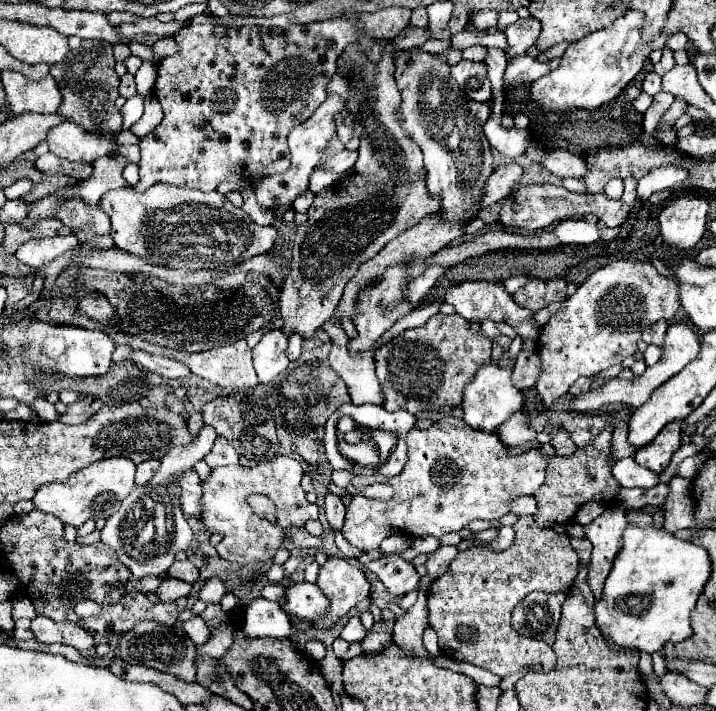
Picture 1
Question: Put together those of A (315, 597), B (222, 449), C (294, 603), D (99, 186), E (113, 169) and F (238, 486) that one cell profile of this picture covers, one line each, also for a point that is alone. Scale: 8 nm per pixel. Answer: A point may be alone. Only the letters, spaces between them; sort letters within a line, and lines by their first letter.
A C
B
D E
F

